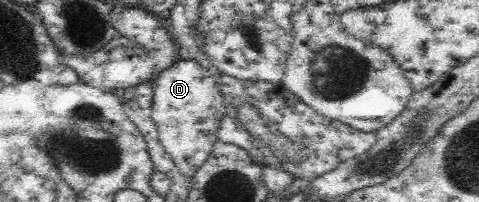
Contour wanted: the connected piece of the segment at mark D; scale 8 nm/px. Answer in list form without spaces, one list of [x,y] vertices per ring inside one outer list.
[[[182,56],[171,66],[165,67],[159,75],[155,75],[151,81],[153,85],[154,97],[148,105],[151,119],[158,129],[158,138],[166,152],[171,156],[177,169],[181,169],[182,182],[188,184],[191,176],[197,169],[207,161],[207,157],[212,153],[215,143],[219,140],[217,131],[220,121],[226,115],[224,97],[219,89],[217,78],[214,73],[206,70],[202,65],[193,59]]]

